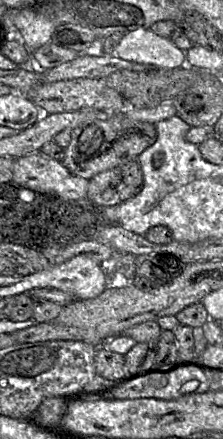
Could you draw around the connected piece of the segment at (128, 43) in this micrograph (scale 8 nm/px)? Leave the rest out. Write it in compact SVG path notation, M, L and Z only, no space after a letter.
M138 29L126 33L117 48L116 57L160 69L186 66L186 52L178 49L170 39L163 38L150 29Z

